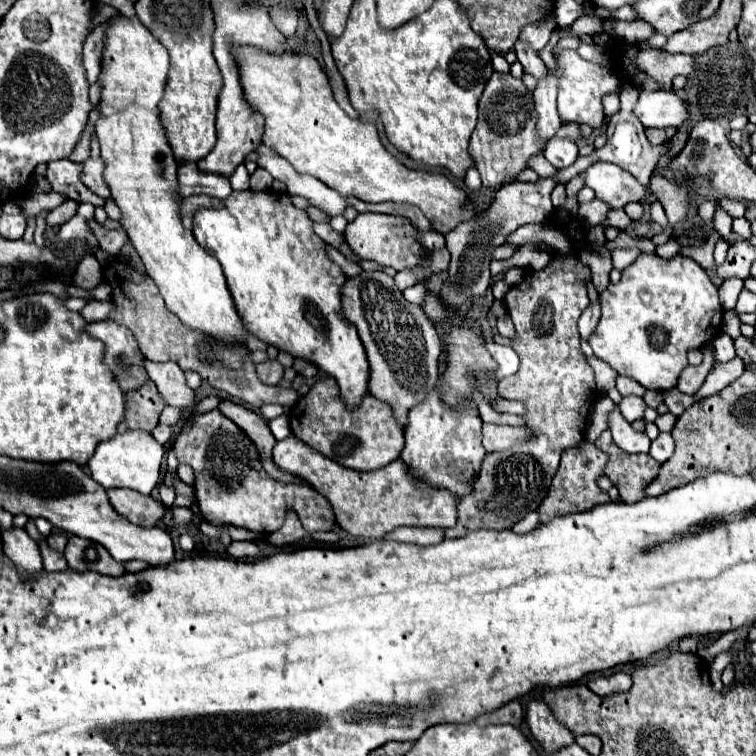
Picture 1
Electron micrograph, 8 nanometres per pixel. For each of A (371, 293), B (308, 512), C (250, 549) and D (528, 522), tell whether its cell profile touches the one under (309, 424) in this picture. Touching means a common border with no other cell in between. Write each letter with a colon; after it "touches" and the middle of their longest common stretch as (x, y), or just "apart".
A: touches (390, 409)
B: apart
C: apart
D: apart

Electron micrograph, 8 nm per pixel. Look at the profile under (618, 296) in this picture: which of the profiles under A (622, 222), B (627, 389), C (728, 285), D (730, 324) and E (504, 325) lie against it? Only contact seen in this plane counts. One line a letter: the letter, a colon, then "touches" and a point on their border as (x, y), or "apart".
A: apart
B: touches (634, 380)
C: touches (719, 301)
D: touches (721, 321)
E: apart

